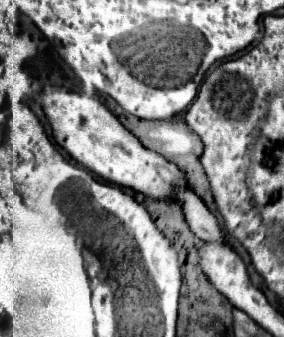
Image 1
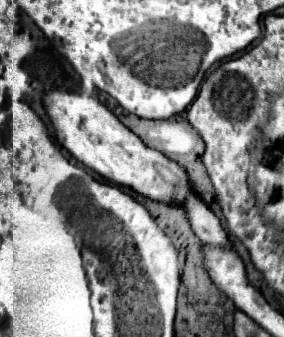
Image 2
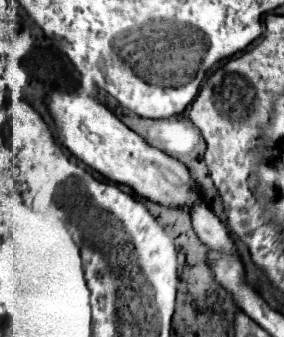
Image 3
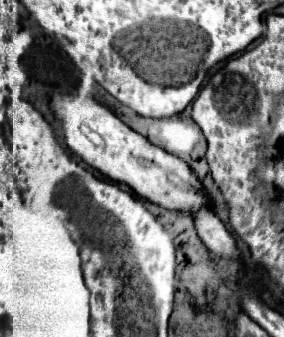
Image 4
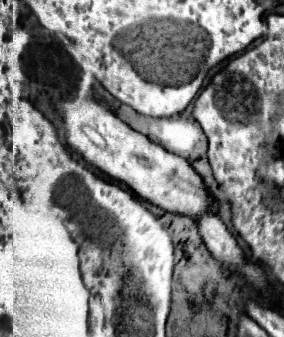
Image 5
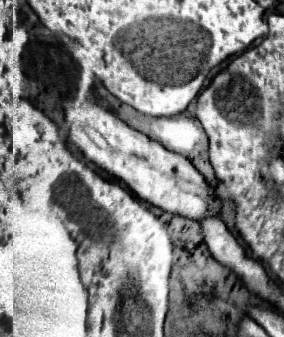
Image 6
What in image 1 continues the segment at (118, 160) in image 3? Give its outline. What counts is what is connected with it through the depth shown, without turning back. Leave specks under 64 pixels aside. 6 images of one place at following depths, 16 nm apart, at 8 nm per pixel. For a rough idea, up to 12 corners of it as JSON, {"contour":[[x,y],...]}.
{"contour":[[44,88],[56,142],[108,182],[172,202],[190,188],[98,98]]}

